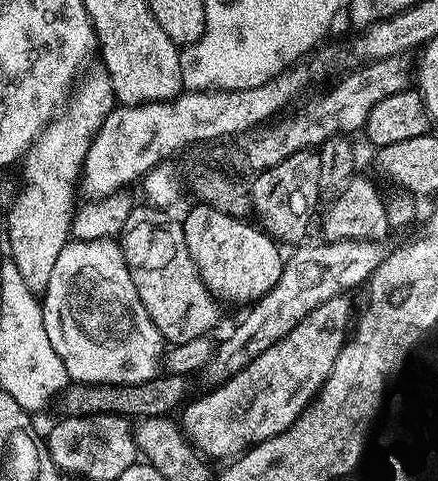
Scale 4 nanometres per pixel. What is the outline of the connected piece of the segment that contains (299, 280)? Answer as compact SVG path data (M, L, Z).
M369 239L352 241L320 242L320 244L297 245L291 255L283 261L280 280L269 292L253 303L252 310L235 328L227 342L218 346L218 354L234 364L235 369L243 368L256 356L268 349L279 339L296 330L298 324L310 311L338 294L361 284L365 285L371 274L379 268L382 254Z

